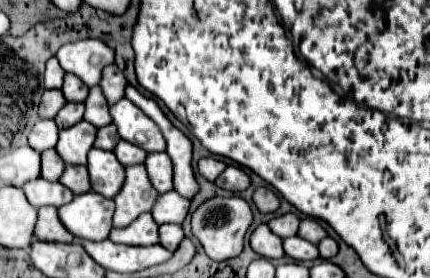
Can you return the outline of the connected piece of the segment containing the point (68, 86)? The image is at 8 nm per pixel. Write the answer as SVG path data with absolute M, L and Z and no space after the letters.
M65 73L65 81L63 81L61 91L63 91L67 101L85 101L87 93L89 93L89 87L77 75Z

